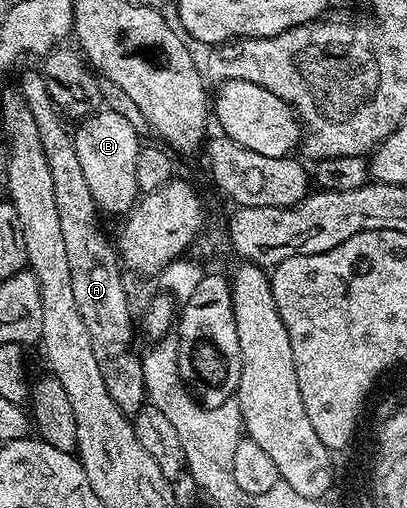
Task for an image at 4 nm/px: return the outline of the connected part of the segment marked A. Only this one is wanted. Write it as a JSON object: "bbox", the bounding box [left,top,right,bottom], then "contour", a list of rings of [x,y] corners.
{"bbox":[18,70,146,416],"contour":[[[26,70],[20,78],[18,91],[31,109],[39,129],[41,147],[52,175],[53,192],[56,195],[57,212],[60,217],[60,232],[67,251],[68,268],[71,271],[72,292],[80,318],[88,331],[93,354],[101,364],[108,394],[117,407],[127,416],[133,416],[146,402],[145,369],[143,361],[130,353],[132,344],[132,316],[122,280],[122,268],[117,251],[106,240],[98,224],[99,211],[91,189],[84,178],[83,168],[76,157],[74,139],[64,128],[63,119],[48,94],[47,84],[41,71]]]}

